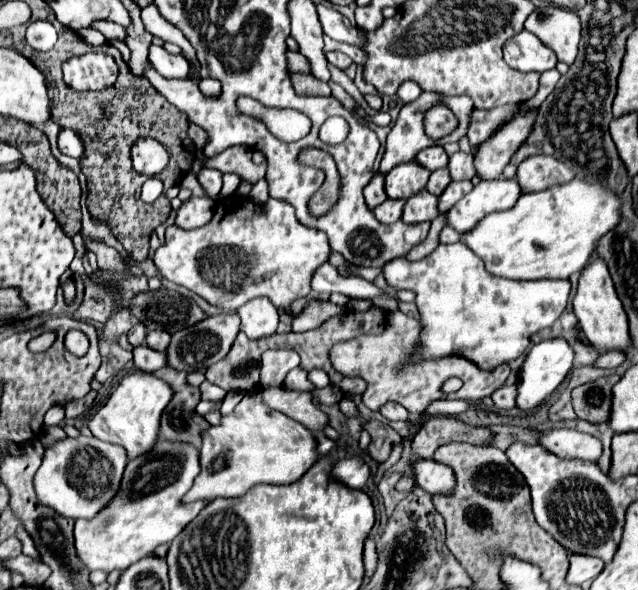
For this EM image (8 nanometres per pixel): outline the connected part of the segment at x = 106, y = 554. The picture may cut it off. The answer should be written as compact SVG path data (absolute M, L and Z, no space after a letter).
M156 442L156 446L148 454L142 454L142 456L130 460L126 470L124 470L120 492L106 506L106 510L102 510L92 520L76 520L76 526L74 526L74 540L76 542L74 544L76 544L76 554L78 554L80 562L90 572L92 570L102 570L102 572L120 570L122 572L130 564L134 564L142 556L146 556L148 552L154 552L160 544L170 544L198 516L198 512L206 506L206 502L180 504L182 496L192 488L192 482L200 472L198 456L200 456L200 452L190 444Z

